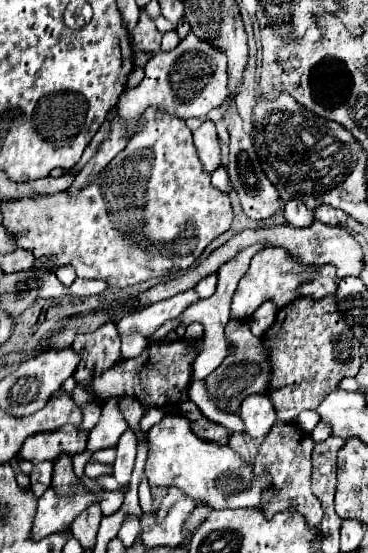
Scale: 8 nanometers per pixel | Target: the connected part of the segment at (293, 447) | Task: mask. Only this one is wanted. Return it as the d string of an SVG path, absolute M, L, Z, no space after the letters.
M279 424L271 428L271 432L265 436L265 442L259 448L259 454L255 458L255 474L269 472L273 476L275 492L263 494L263 512L265 516L273 516L277 512L285 512L289 508L297 508L307 518L309 526L319 526L323 518L321 502L311 492L311 450L315 442L313 438L303 432L295 424Z

